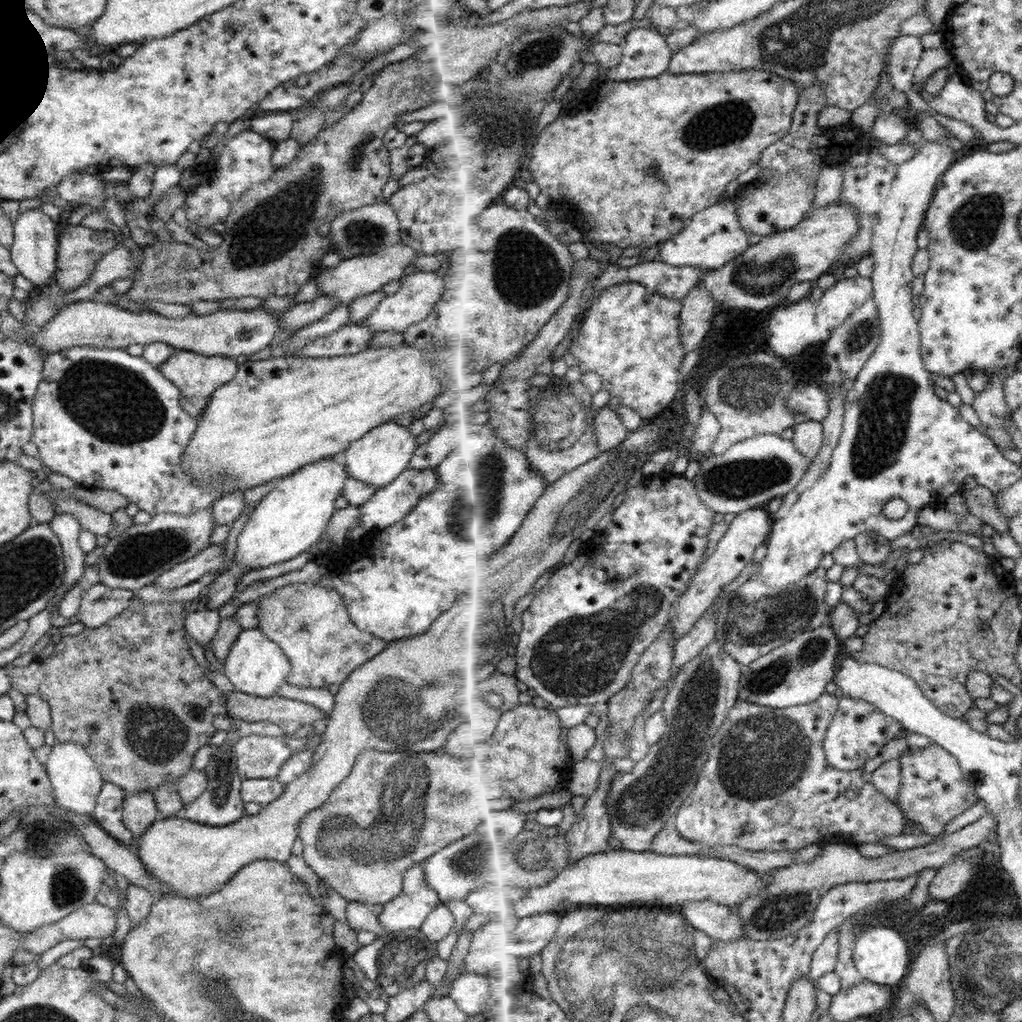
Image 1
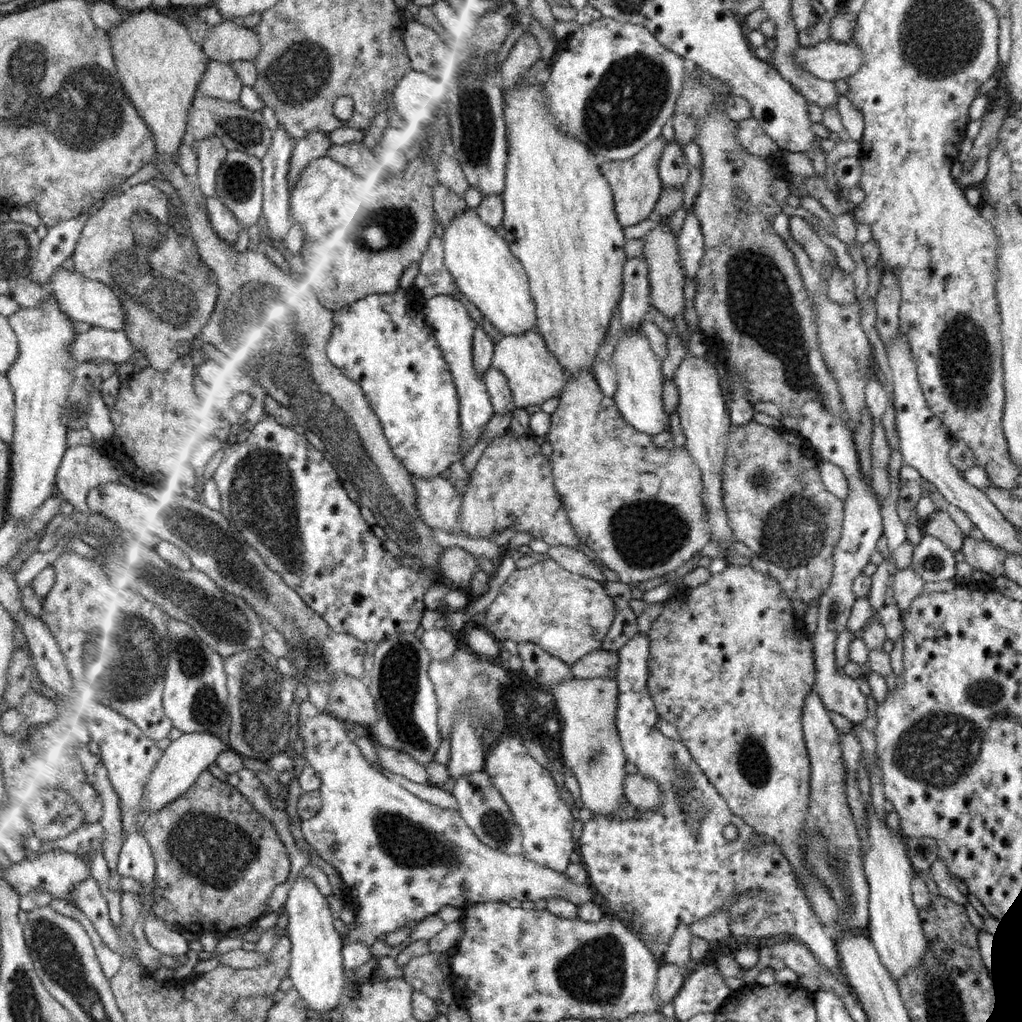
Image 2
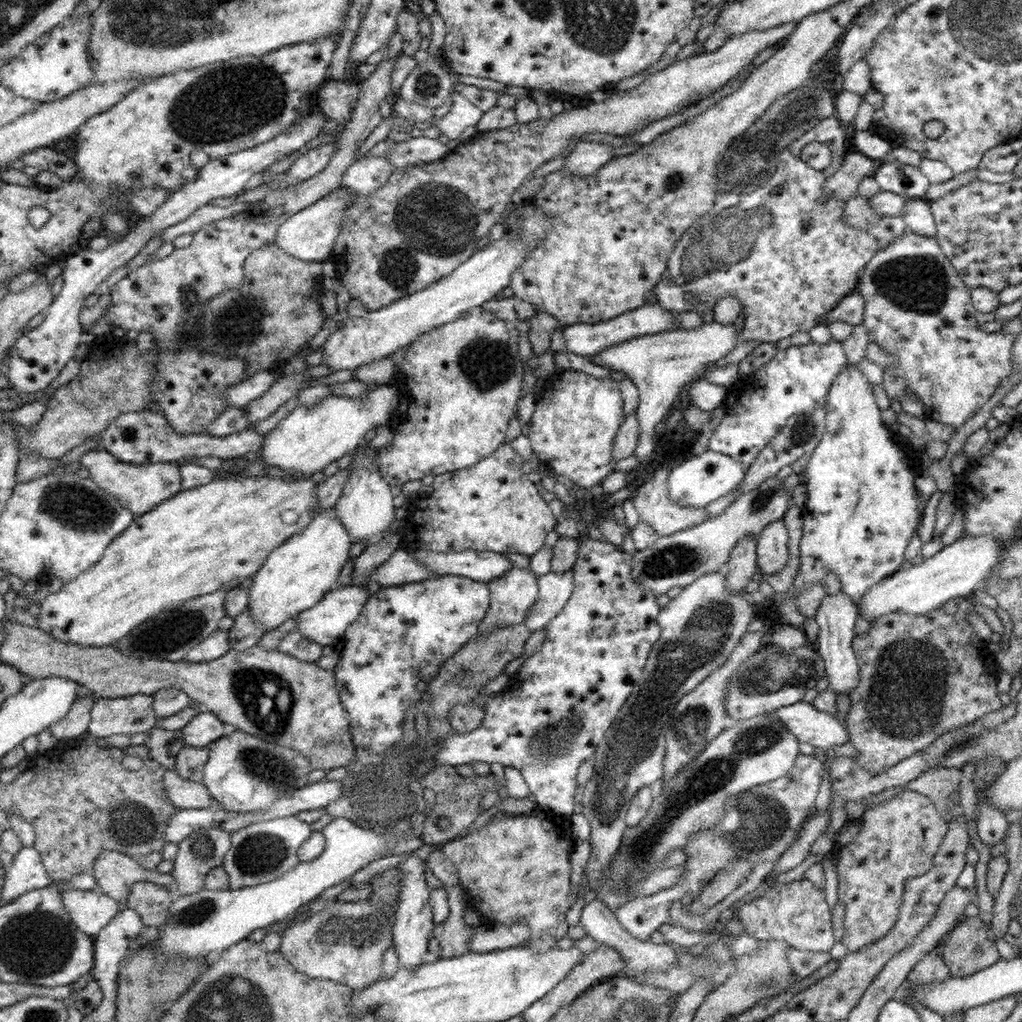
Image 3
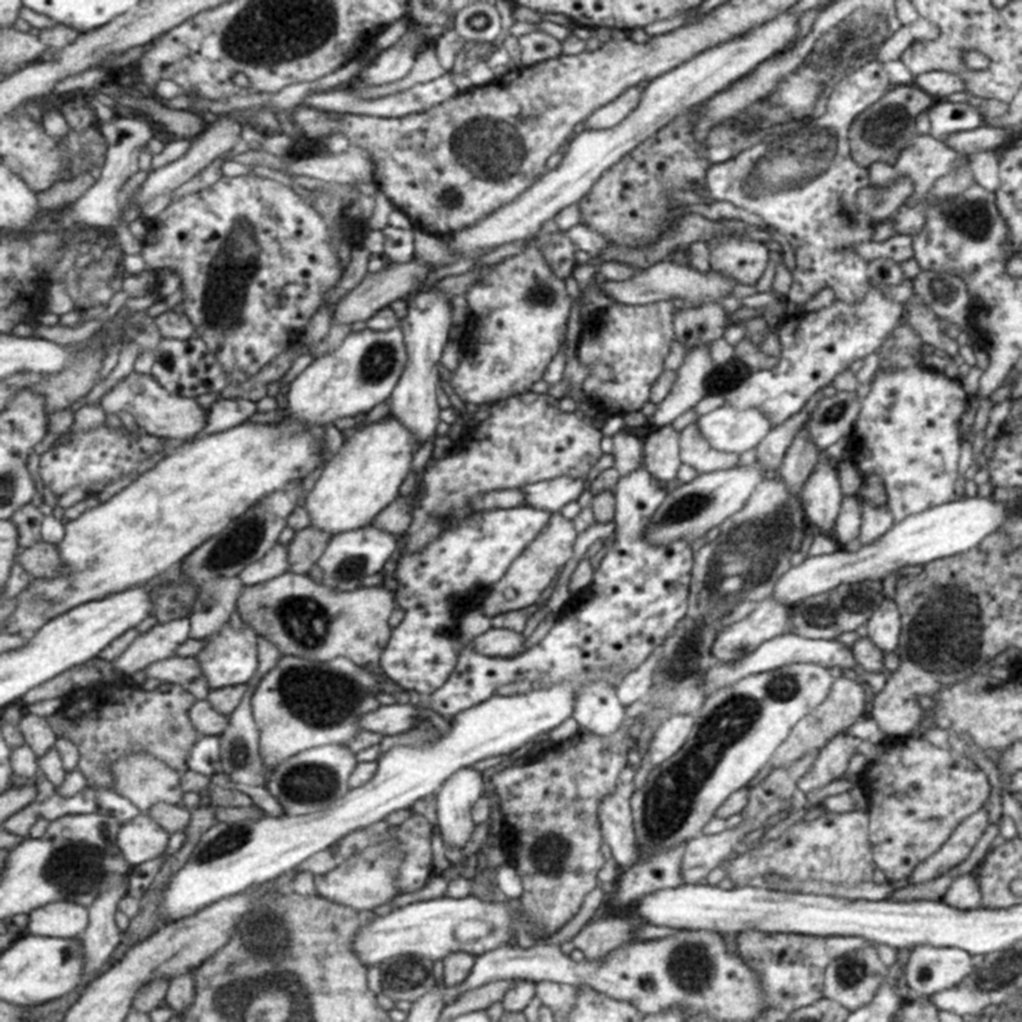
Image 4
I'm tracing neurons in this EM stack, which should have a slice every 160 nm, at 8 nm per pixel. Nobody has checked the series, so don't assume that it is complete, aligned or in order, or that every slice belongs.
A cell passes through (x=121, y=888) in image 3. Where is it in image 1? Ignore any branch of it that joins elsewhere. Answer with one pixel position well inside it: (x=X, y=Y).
(x=140, y=813)

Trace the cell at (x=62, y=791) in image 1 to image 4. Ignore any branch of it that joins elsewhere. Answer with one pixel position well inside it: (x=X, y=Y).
(x=142, y=840)

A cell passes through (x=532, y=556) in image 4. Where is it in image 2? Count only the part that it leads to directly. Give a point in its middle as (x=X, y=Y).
(x=440, y=505)

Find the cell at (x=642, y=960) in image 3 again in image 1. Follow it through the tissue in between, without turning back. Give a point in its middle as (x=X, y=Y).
(x=722, y=925)

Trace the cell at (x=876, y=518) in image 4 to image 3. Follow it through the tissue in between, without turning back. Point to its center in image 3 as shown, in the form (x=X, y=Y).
(x=835, y=621)

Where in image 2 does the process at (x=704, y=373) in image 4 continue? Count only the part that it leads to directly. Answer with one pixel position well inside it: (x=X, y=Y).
(x=590, y=750)

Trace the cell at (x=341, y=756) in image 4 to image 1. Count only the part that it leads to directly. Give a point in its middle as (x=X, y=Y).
(x=260, y=757)

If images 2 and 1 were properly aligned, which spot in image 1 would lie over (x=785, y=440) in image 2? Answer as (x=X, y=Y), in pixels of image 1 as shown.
(x=412, y=169)

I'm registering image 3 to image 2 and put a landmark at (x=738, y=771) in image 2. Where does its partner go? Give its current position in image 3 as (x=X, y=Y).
(x=679, y=205)

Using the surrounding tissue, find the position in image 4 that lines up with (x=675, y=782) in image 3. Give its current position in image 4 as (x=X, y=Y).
(x=717, y=716)

